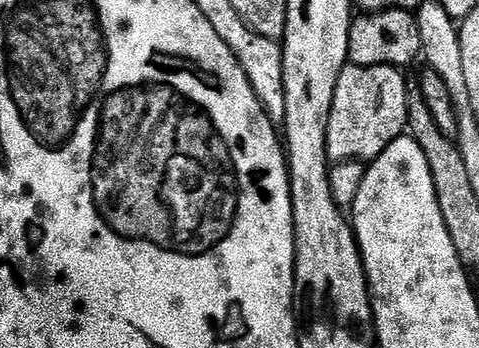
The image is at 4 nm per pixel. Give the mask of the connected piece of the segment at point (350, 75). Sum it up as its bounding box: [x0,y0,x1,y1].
[327,64,409,163]

